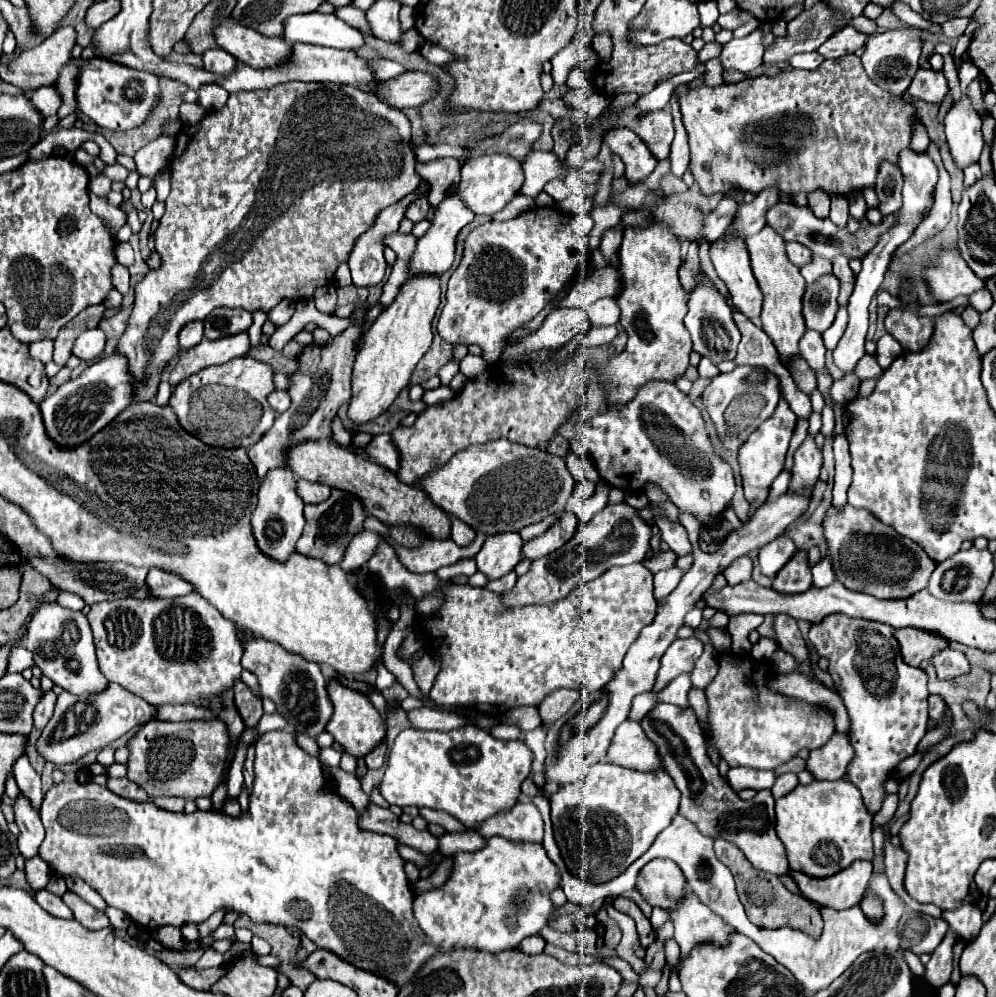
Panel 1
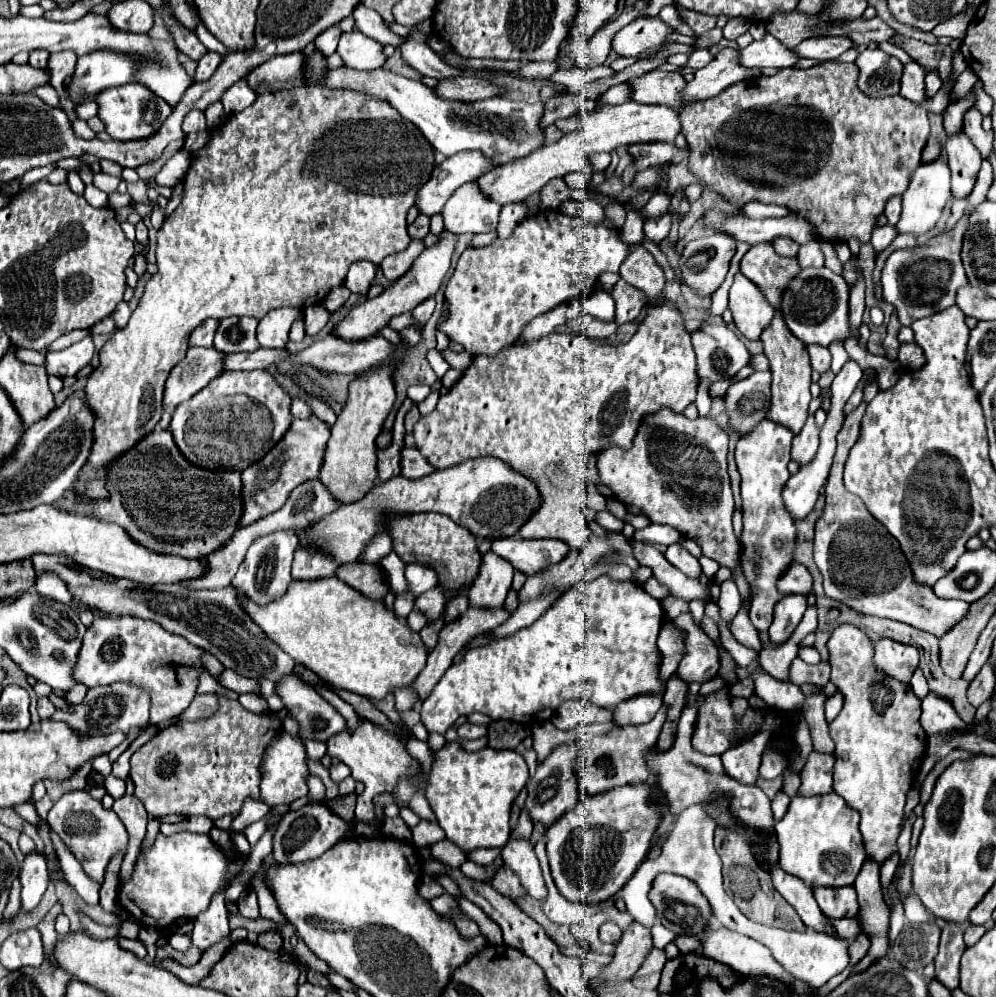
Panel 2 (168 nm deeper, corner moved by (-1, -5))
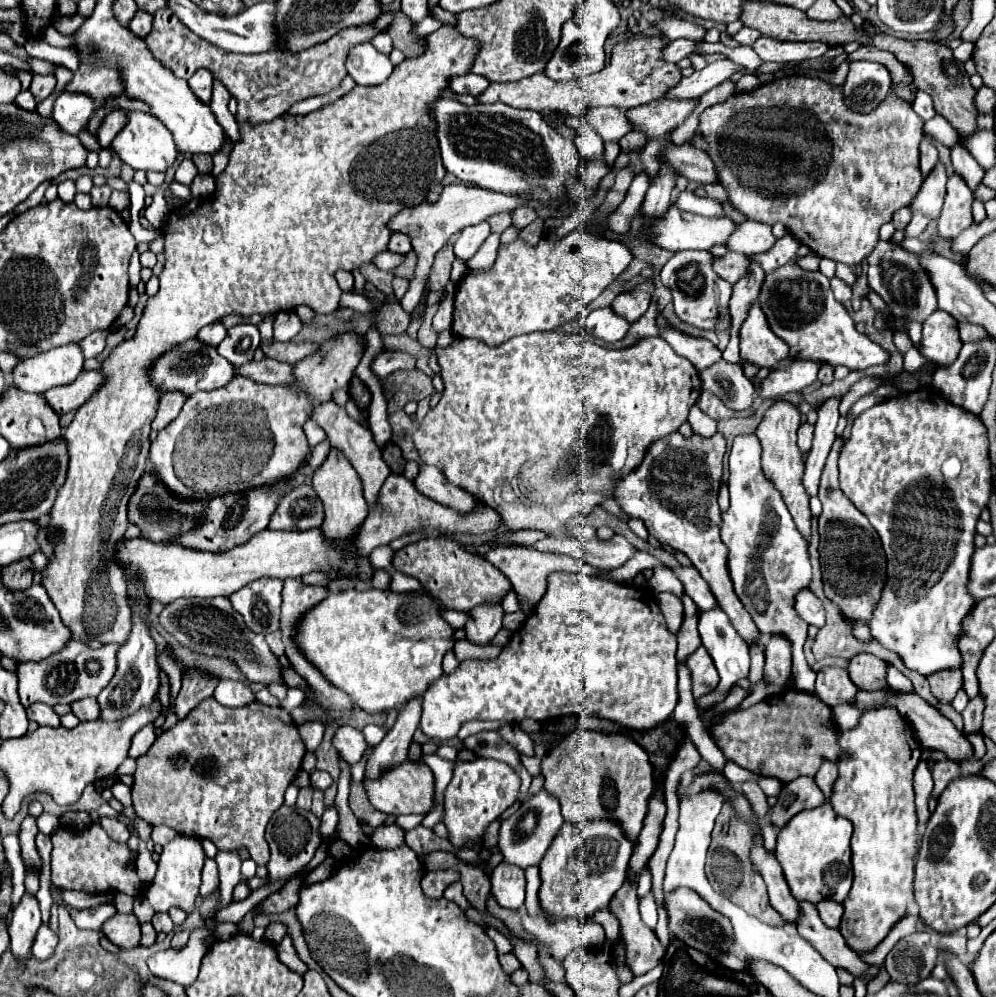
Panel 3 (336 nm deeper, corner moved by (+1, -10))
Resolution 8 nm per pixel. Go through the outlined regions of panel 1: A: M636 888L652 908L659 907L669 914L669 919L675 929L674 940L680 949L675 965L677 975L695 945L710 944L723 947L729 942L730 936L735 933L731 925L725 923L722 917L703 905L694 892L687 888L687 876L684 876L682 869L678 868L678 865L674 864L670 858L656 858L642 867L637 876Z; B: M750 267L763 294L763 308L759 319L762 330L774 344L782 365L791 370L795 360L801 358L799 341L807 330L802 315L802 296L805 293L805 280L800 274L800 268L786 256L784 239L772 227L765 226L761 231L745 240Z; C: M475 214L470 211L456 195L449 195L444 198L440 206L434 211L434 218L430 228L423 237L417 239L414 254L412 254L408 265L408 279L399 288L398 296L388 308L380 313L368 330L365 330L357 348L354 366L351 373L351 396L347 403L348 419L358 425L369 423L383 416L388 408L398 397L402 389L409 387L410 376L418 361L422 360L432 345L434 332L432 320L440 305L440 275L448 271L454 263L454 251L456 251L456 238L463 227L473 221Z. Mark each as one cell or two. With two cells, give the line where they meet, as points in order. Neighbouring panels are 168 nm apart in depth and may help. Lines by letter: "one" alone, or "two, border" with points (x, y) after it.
A: two, border (687, 888), (678, 900), (677, 906), (668, 913)
B: one
C: two, border (408, 278), (418, 275), (435, 275), (438, 278)

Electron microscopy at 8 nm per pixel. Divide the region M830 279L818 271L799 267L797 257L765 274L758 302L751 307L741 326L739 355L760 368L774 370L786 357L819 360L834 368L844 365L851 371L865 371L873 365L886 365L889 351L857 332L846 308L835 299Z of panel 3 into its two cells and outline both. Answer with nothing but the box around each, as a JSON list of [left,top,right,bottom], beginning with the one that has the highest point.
[[758,257,889,371],[739,302,789,370]]

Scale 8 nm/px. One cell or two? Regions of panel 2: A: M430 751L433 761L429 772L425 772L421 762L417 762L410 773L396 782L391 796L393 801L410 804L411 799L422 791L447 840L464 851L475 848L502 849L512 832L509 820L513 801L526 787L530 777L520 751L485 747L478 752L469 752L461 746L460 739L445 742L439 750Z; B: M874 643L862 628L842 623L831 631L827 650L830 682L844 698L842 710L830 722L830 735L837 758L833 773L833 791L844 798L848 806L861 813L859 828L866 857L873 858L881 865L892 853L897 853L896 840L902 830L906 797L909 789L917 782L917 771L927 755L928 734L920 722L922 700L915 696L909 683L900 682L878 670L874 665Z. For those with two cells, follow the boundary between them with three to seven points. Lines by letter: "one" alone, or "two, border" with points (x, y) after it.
A: one
B: one

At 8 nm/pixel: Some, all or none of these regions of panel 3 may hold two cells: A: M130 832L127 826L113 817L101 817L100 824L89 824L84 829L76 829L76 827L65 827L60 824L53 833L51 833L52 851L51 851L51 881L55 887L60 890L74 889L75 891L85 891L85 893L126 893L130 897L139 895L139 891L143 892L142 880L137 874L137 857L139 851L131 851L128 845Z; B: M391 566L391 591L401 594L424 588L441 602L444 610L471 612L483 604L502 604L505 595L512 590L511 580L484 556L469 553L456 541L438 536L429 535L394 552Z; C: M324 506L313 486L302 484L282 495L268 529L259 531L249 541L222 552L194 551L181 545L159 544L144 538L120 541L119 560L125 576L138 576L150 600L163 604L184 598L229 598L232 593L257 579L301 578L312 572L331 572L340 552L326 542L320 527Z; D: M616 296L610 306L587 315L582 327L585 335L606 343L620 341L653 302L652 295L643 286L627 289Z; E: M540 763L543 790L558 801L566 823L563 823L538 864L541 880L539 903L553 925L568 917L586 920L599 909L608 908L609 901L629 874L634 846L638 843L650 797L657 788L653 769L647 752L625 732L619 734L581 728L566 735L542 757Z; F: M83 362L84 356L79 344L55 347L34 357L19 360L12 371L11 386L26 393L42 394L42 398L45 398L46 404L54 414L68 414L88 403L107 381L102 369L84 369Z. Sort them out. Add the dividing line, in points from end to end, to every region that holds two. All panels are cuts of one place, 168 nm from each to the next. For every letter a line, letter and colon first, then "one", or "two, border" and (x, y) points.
A: two, border (100, 823), (100, 826), (114, 840), (126, 843)
B: two, border (392, 570), (398, 570), (416, 578), (422, 587)
C: two, border (319, 528), (315, 527), (307, 530), (268, 529)
D: two, border (610, 305), (617, 314), (630, 324)
E: two, border (566, 823), (585, 823), (606, 818), (611, 820), (620, 829), (633, 846)
F: two, border (83, 369), (68, 384), (53, 386), (42, 394)

